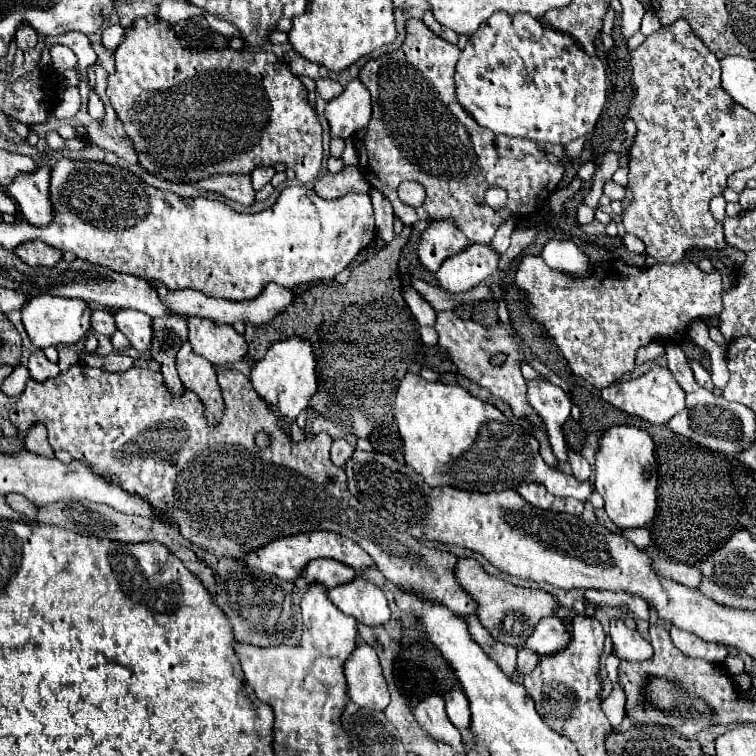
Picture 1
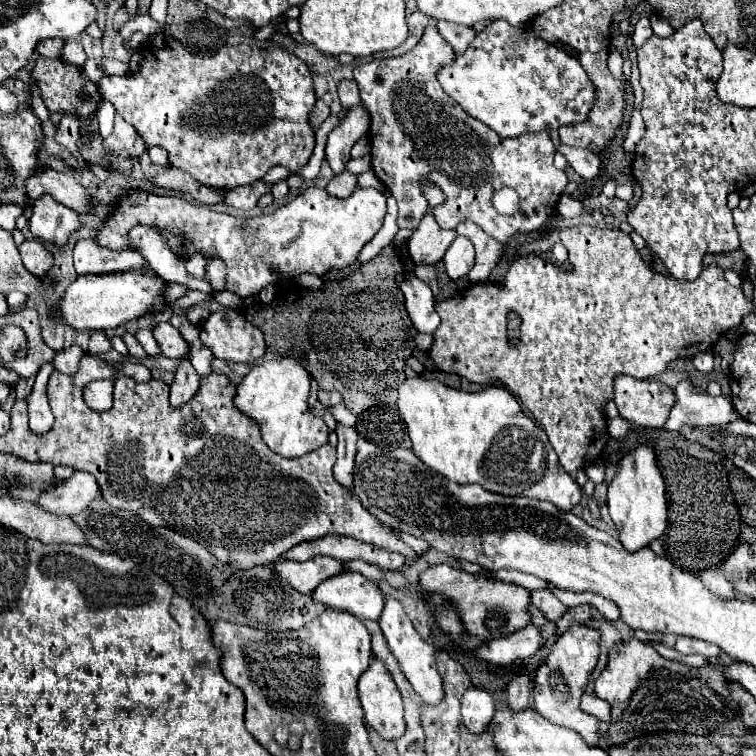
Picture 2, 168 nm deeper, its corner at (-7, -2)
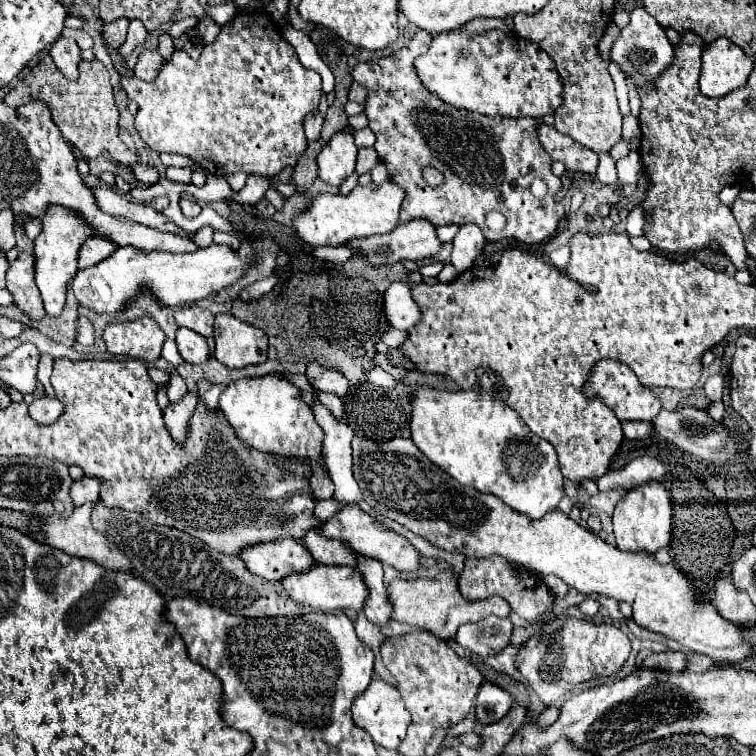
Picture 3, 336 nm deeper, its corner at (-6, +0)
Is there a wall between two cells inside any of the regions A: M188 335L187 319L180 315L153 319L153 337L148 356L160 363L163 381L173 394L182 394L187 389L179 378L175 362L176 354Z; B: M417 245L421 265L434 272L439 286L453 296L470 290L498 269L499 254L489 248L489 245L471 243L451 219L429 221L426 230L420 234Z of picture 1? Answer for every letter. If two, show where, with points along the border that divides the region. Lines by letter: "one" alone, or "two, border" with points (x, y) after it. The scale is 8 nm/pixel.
A: one
B: two, border (470, 243), (450, 255), (437, 268), (435, 273)

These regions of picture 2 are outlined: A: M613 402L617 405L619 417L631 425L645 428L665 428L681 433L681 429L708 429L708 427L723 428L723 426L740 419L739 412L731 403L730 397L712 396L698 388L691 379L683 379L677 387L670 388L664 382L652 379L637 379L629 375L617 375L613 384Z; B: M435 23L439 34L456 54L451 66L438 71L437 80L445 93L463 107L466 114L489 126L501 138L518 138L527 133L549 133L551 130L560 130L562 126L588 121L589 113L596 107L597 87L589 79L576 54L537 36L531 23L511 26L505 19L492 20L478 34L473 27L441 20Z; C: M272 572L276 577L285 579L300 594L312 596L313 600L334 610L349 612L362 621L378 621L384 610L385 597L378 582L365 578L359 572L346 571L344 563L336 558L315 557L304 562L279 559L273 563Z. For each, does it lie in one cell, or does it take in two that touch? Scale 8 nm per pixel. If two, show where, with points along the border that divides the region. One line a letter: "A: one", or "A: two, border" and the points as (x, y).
A: two, border (675, 389), (675, 405), (670, 410), (664, 426)
B: two, border (476, 34), (465, 50), (456, 55)
C: two, border (346, 571), (325, 579), (312, 592), (312, 595)

